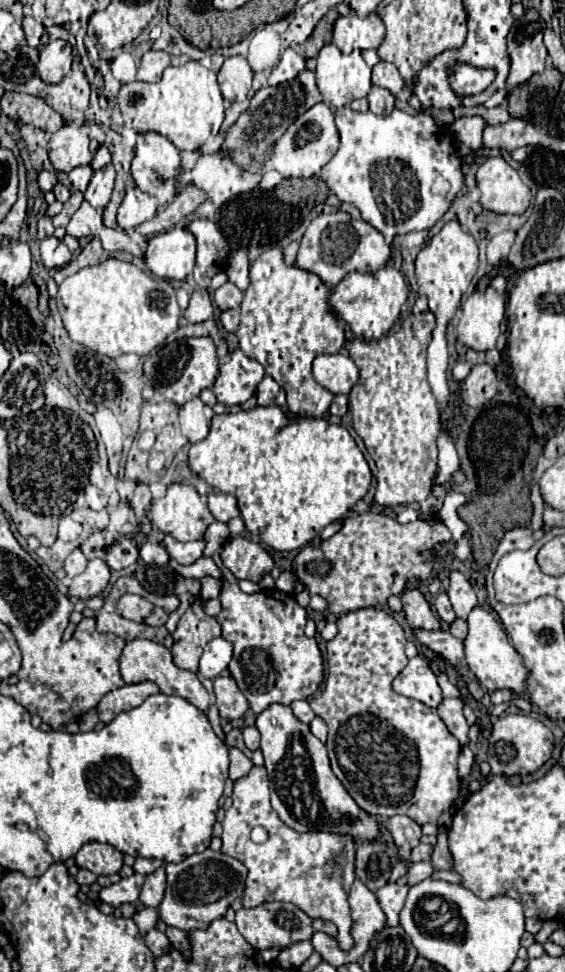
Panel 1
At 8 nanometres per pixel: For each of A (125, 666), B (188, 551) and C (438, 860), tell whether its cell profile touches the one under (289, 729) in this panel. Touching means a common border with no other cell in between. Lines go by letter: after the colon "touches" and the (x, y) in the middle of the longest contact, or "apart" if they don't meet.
A: apart
B: apart
C: apart

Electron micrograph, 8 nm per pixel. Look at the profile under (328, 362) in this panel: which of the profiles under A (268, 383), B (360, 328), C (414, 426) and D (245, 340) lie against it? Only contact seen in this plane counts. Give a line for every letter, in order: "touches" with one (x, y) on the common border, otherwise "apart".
A: apart
B: apart
C: touches (356, 367)
D: touches (314, 377)

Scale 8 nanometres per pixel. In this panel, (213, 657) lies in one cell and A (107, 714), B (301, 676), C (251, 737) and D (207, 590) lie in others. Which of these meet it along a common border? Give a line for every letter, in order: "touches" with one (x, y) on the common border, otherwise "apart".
A: apart
B: touches (232, 649)
C: apart
D: apart

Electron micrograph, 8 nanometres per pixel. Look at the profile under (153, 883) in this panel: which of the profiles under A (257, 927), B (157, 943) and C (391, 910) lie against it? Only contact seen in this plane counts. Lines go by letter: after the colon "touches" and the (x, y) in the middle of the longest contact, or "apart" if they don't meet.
A: apart
B: apart
C: apart

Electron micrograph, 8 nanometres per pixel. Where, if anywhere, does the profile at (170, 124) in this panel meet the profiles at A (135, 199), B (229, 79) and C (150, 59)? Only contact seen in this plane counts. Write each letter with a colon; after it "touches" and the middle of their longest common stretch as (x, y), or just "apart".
A: apart
B: touches (218, 79)
C: touches (155, 81)

